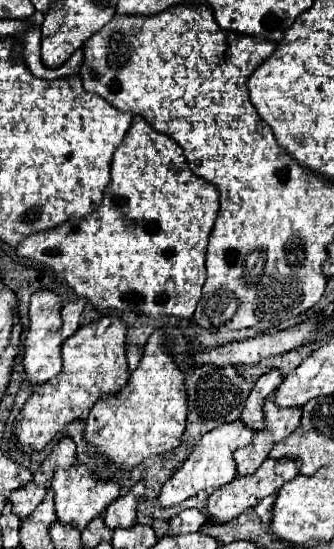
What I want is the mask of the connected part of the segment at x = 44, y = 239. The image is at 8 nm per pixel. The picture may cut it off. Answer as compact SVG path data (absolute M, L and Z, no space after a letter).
M135 116L125 140L113 154L111 182L103 192L99 210L85 218L71 218L57 228L27 236L17 246L17 254L37 260L61 274L77 296L91 300L99 310L139 310L147 316L169 314L191 318L201 298L201 286L205 284L205 248L217 212L217 188L189 170L183 150L175 140L155 132L145 118Z

